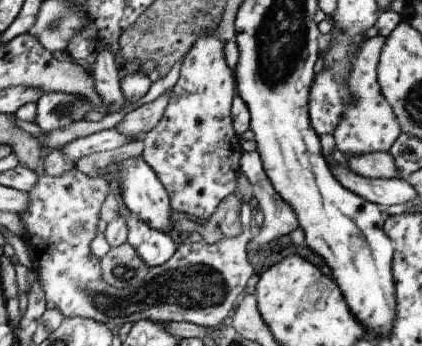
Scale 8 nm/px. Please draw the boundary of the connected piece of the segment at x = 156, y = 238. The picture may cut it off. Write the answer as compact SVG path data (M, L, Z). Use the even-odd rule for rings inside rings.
M126 213L129 242L139 257L149 266L155 267L165 263L175 252L177 247L170 235L150 228L137 216Z

